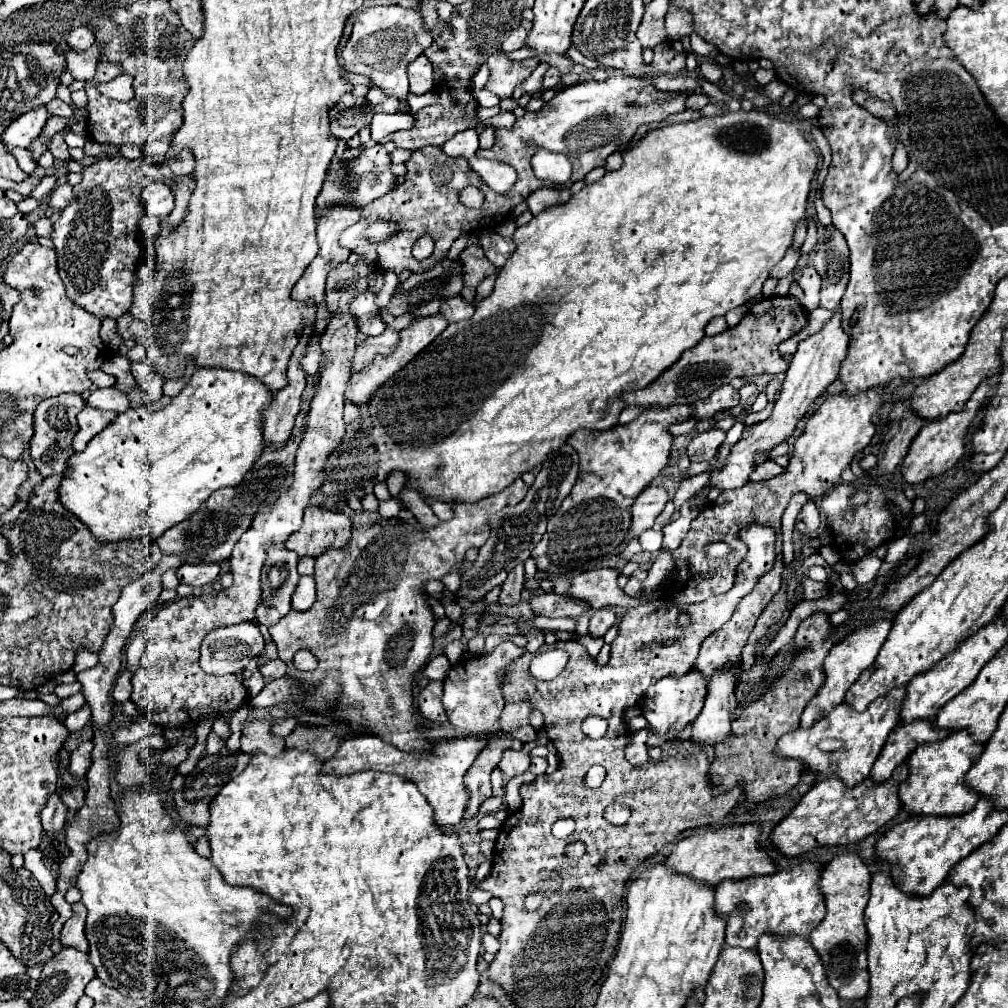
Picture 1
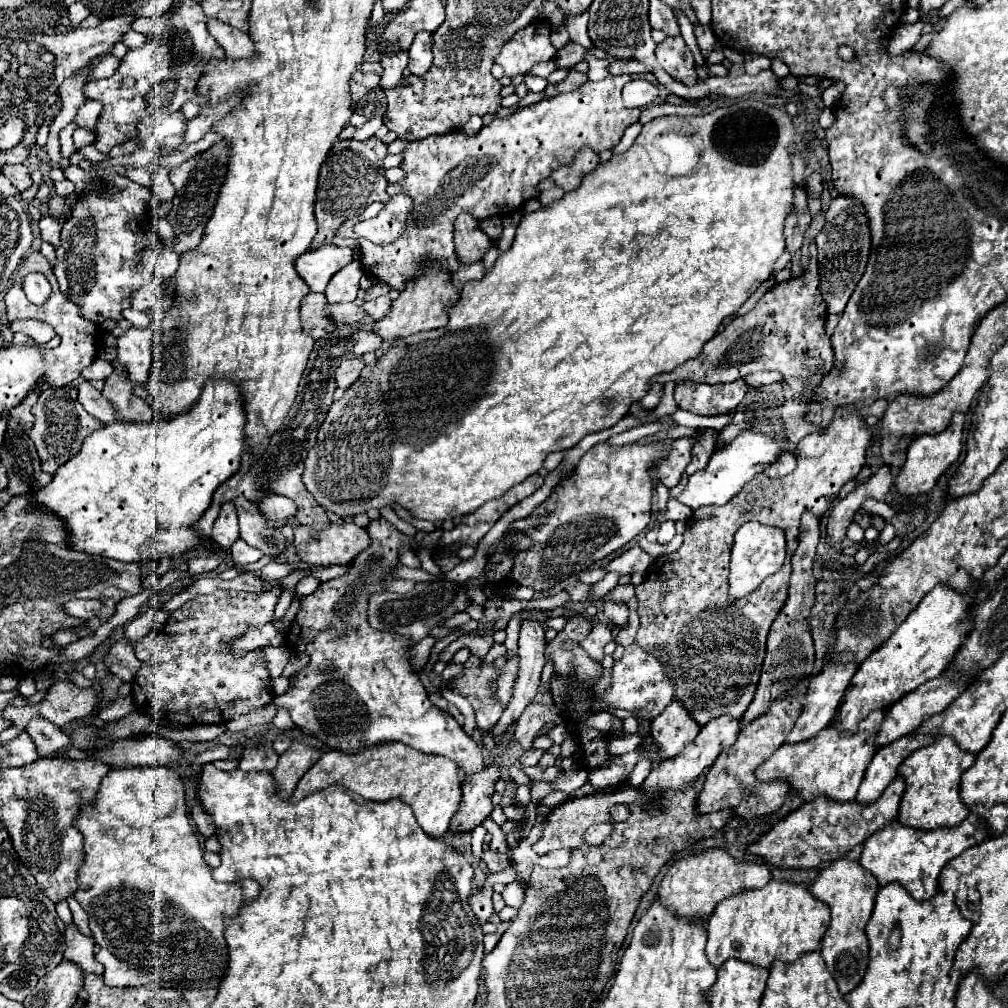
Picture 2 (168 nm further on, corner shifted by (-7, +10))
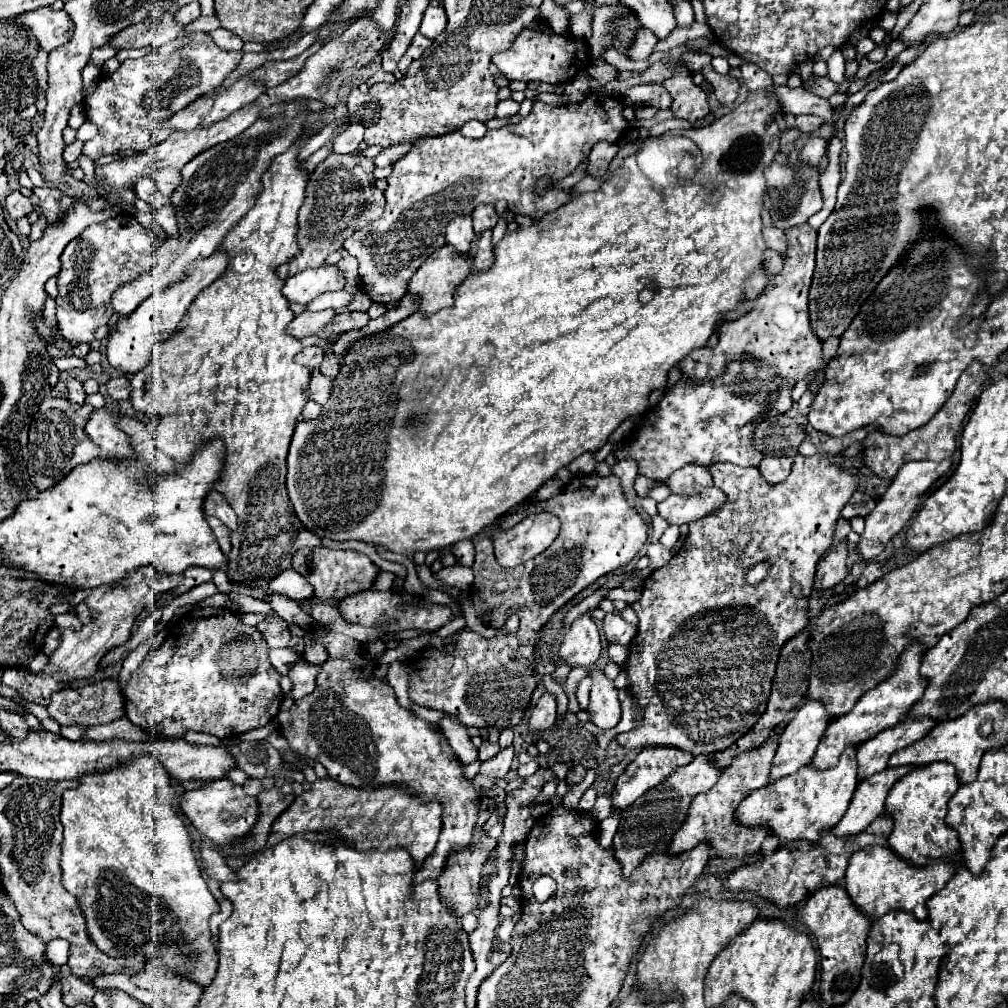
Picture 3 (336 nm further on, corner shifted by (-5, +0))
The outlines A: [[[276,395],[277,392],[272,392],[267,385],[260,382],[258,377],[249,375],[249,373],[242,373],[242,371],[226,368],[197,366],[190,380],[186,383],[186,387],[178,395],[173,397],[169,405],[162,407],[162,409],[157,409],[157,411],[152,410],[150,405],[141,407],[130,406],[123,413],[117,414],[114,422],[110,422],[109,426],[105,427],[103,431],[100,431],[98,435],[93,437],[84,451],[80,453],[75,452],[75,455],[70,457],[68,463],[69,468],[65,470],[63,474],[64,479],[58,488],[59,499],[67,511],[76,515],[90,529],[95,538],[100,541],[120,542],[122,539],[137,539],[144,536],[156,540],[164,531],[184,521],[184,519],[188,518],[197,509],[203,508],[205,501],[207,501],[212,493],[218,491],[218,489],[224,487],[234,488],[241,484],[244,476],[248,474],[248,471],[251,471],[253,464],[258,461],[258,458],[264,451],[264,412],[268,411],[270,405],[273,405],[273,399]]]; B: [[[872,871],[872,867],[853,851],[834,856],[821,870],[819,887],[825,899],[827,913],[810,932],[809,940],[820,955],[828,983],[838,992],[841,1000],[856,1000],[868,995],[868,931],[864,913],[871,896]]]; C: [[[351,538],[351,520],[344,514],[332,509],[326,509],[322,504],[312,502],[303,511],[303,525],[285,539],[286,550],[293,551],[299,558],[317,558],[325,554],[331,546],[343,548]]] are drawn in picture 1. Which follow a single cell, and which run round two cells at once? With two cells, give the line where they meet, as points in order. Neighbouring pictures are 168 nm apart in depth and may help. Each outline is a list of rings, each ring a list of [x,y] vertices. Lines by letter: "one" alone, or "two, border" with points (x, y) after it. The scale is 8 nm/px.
A: one
B: one
C: one

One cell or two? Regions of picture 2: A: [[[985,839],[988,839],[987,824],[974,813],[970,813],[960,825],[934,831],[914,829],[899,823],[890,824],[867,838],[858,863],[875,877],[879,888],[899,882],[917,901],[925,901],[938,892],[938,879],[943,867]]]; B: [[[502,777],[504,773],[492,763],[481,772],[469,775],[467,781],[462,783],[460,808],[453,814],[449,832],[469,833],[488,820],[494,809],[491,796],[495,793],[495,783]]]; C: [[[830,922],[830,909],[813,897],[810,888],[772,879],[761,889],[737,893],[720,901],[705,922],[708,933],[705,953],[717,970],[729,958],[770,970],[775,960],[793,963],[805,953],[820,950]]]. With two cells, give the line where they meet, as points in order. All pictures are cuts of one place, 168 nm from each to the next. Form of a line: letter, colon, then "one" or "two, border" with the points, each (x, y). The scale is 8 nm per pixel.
A: one
B: one
C: one

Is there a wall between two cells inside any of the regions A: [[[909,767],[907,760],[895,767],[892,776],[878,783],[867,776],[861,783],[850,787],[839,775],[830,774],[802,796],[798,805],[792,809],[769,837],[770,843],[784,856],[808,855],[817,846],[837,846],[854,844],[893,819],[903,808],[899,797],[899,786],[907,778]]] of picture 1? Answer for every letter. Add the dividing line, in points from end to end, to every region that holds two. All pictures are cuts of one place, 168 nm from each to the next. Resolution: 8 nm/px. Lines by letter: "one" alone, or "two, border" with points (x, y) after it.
A: one

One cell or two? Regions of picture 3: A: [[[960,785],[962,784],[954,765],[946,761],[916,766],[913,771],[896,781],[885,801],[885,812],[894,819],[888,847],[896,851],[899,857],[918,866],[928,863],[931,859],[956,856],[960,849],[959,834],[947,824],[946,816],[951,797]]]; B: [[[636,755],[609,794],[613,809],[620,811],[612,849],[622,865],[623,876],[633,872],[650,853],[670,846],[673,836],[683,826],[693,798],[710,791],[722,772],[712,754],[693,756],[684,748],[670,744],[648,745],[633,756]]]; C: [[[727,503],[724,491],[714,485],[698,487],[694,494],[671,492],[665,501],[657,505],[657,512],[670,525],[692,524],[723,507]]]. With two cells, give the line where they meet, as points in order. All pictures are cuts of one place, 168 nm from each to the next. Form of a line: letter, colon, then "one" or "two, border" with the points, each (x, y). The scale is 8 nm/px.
A: one
B: two, border (694, 756), (686, 764), (677, 766), (670, 771), (655, 786), (647, 789), (620, 812)
C: one

